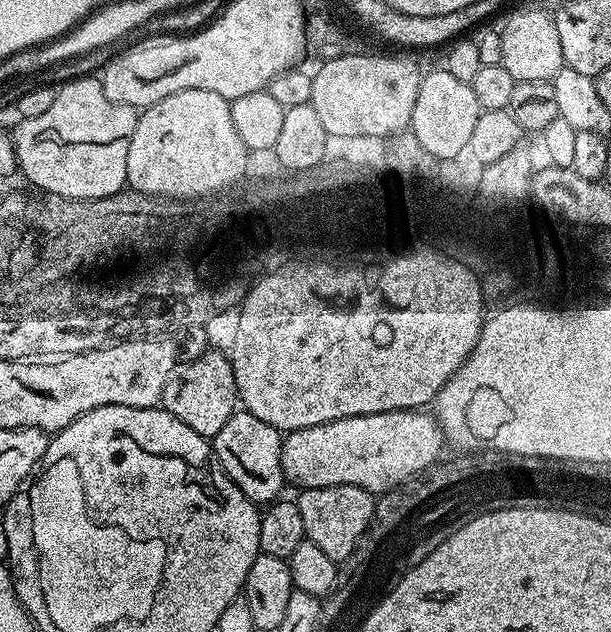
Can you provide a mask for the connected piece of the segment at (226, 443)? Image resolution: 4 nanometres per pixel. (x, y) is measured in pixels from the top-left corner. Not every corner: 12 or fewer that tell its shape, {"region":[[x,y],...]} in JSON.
{"region":[[237,410],[211,437],[220,469],[253,504],[286,488],[279,428]]}

